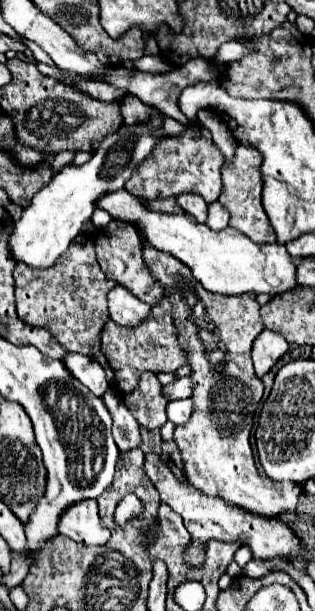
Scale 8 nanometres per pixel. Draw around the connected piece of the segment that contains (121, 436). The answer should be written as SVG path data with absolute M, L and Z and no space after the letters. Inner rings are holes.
M111 388L105 396L103 396L105 406L111 412L113 418L113 438L115 444L119 446L121 452L135 448L141 444L141 432L139 432L139 424L135 420L135 416L129 412L129 408L123 406L123 400L119 396L119 392L115 392L115 388Z

